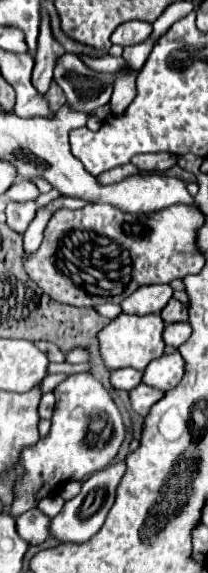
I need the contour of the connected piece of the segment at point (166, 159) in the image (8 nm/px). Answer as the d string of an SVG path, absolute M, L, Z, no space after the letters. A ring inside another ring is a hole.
M169 153L139 154L131 159L131 163L141 171L165 171L177 163L177 156Z

